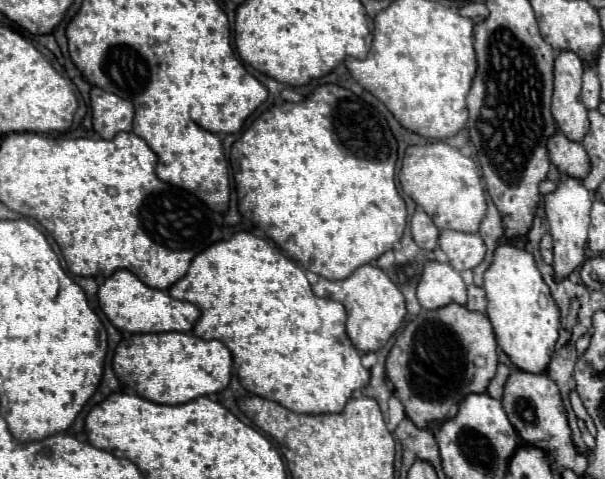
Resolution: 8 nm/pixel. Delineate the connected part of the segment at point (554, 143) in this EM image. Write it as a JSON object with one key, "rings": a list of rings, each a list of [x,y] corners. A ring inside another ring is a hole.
{"rings":[[[557,132],[549,138],[547,150],[551,162],[561,174],[577,176],[577,180],[583,180],[589,174],[589,156],[585,156],[585,148],[581,148],[579,142],[571,142]]]}

